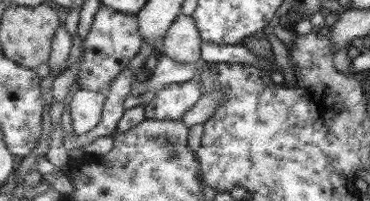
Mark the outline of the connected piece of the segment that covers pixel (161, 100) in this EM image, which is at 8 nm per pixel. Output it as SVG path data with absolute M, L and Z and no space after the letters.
M196 82L166 86L145 107L147 119L182 120L202 96L202 90Z

